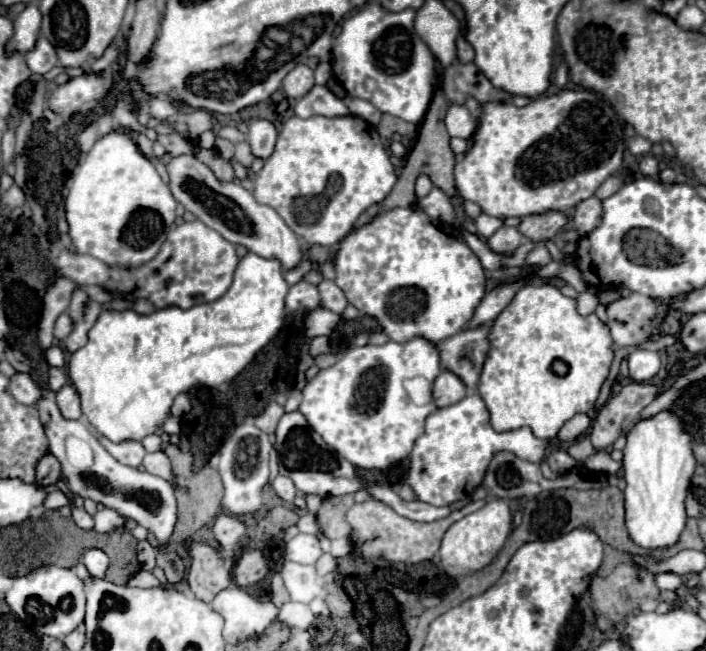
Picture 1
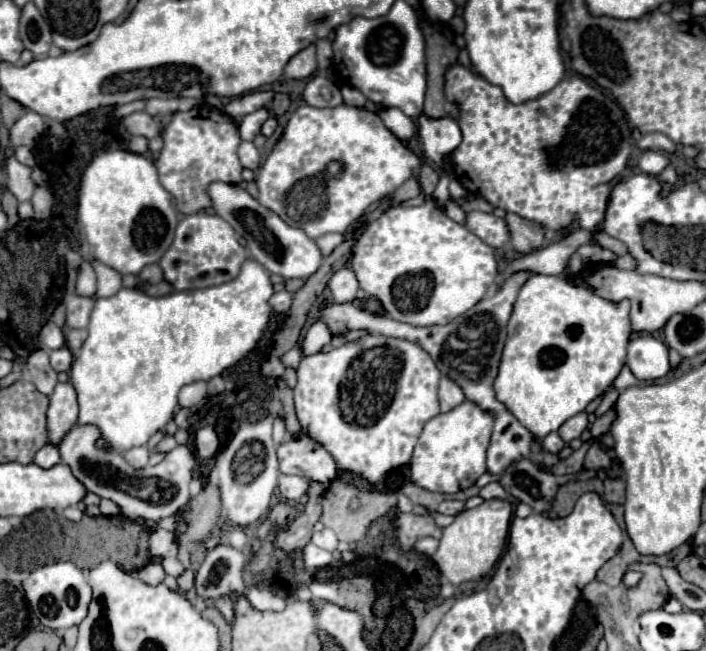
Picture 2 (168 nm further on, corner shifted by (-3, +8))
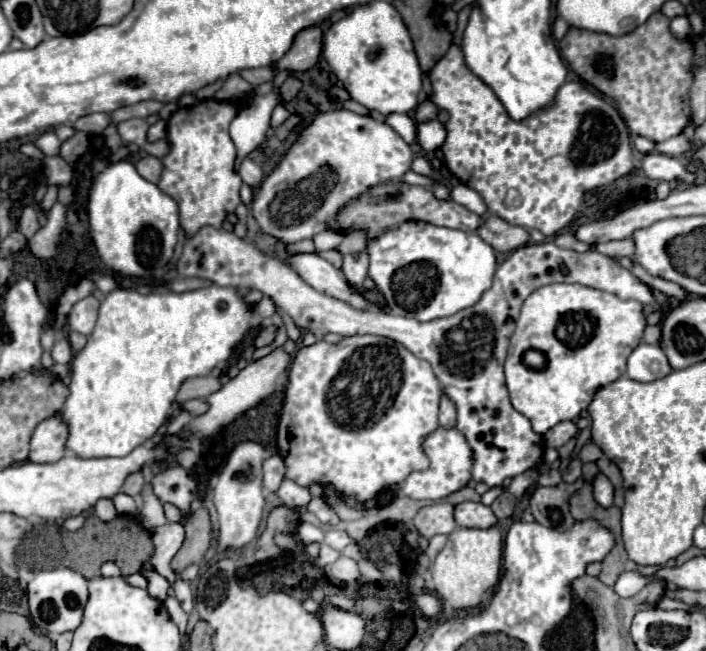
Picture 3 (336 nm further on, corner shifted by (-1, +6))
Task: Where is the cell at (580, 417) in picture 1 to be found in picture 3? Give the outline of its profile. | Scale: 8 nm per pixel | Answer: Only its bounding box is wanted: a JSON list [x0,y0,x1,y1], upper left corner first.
[544,421,578,449]

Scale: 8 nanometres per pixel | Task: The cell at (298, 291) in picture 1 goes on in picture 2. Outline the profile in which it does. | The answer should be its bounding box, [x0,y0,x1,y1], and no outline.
[268,289,292,313]

